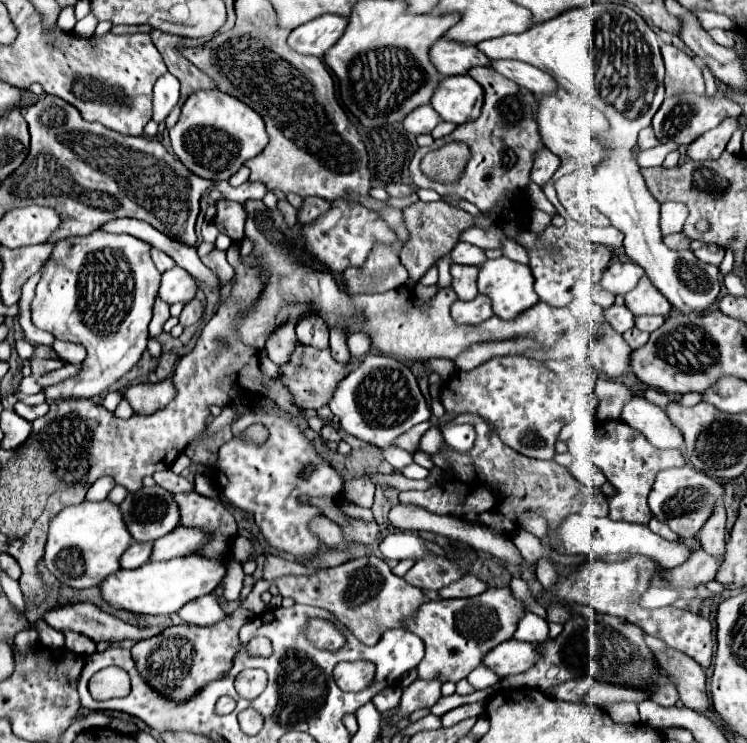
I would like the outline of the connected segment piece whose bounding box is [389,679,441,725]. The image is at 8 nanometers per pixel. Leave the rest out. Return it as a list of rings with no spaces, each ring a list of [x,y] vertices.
[[[415,679],[409,687],[403,689],[403,697],[397,707],[397,713],[389,717],[391,725],[397,725],[401,719],[411,715],[415,709],[431,707],[433,703],[437,703],[439,697],[441,697],[441,681],[439,679],[433,679],[433,681]]]

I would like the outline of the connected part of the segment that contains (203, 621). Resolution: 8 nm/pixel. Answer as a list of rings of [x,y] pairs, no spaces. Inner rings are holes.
[[[203,595],[199,599],[193,599],[193,601],[185,603],[177,611],[177,617],[183,623],[189,623],[189,625],[209,627],[209,625],[215,625],[215,623],[223,621],[227,617],[227,613],[219,607],[219,603],[213,595]]]

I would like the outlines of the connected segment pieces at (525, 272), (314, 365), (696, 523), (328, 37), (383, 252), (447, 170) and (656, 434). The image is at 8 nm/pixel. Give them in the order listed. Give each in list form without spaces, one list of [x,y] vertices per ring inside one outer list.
[[[499,257],[499,259],[489,259],[485,265],[479,267],[479,293],[487,295],[493,301],[493,315],[497,315],[499,319],[515,319],[519,313],[527,311],[529,307],[533,307],[539,301],[539,295],[533,289],[533,275],[531,269],[527,265],[515,263],[507,257]]]
[[[297,345],[297,351],[293,353],[291,363],[283,365],[281,369],[283,369],[283,377],[279,381],[283,381],[283,385],[289,387],[289,391],[295,395],[295,403],[301,409],[313,409],[313,411],[329,403],[329,399],[335,393],[335,385],[349,373],[349,365],[337,363],[331,357],[329,349],[317,351],[315,347],[305,347],[305,345]]]
[[[685,465],[685,467],[679,467],[679,469],[659,471],[647,503],[649,503],[653,517],[667,523],[681,539],[693,539],[693,537],[697,537],[697,533],[705,525],[705,521],[713,515],[715,505],[723,497],[725,497],[723,483],[719,483],[713,477],[697,471],[691,465]]]
[[[321,15],[305,25],[299,25],[297,29],[291,31],[287,43],[293,51],[301,55],[313,55],[313,57],[323,57],[333,43],[337,43],[339,35],[345,31],[347,17],[339,15]]]
[[[375,247],[365,265],[359,269],[347,269],[343,279],[349,295],[385,293],[401,287],[407,281],[407,271],[401,265],[395,247]]]
[[[449,143],[437,151],[429,151],[421,161],[421,169],[427,177],[449,185],[461,177],[469,157],[471,149],[465,143]]]
[[[635,395],[623,407],[621,421],[643,433],[645,439],[657,449],[679,449],[683,445],[683,435],[671,423],[667,413],[661,407],[649,403],[643,395]]]

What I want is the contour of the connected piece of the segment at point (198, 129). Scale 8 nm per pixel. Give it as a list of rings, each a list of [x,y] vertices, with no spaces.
[[[215,89],[197,91],[185,101],[181,107],[181,117],[169,131],[169,137],[173,153],[187,169],[213,181],[229,179],[247,159],[259,155],[267,145],[263,119],[239,99]]]

